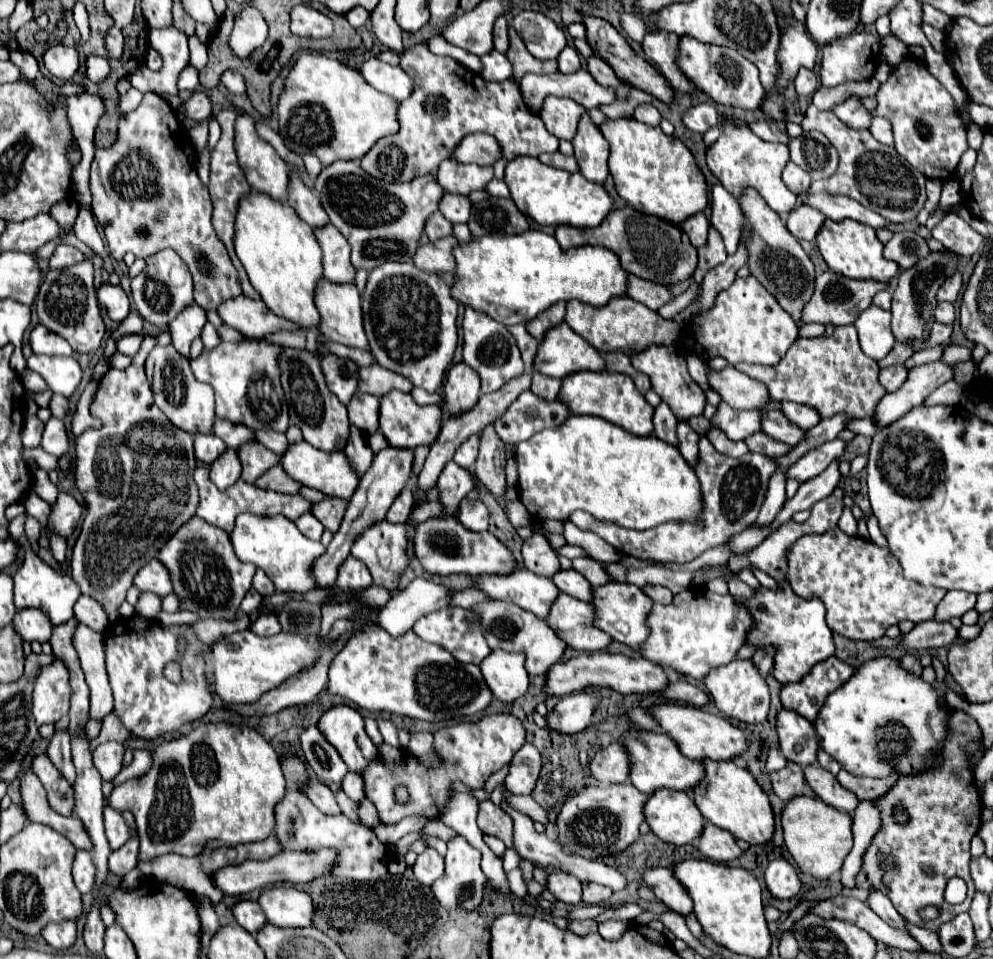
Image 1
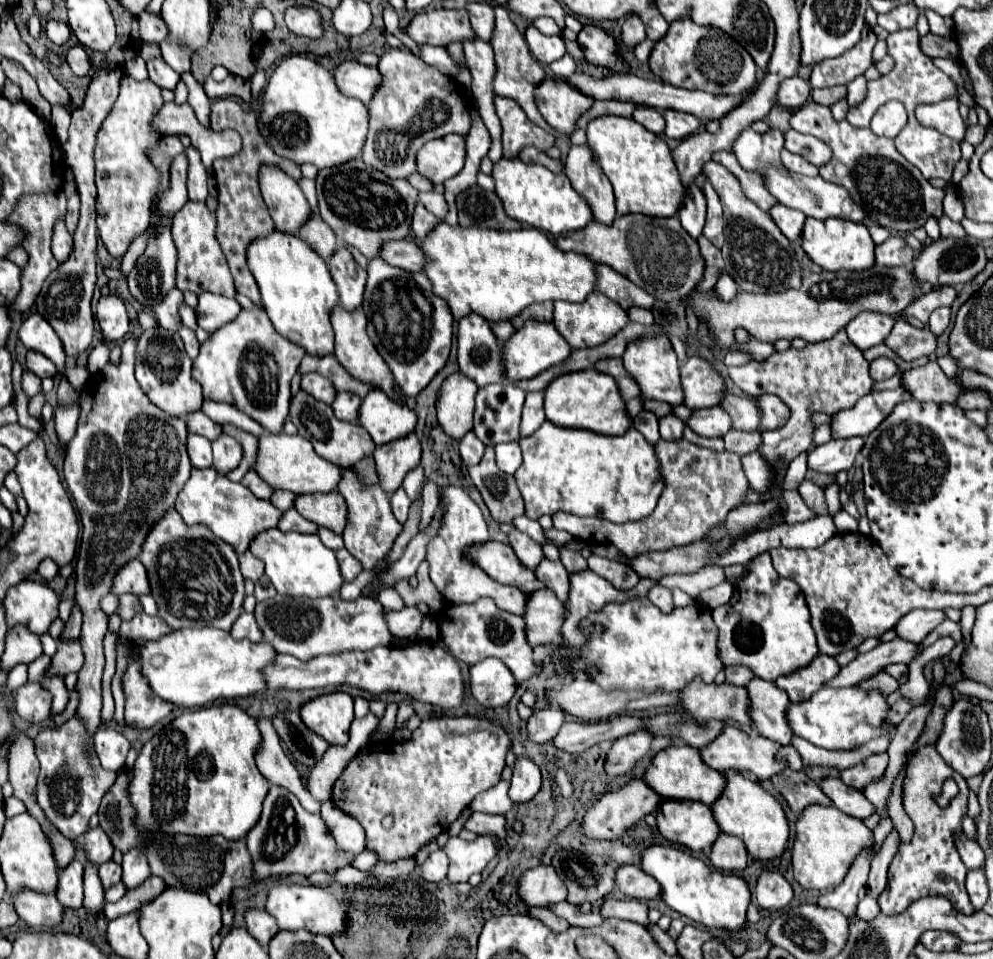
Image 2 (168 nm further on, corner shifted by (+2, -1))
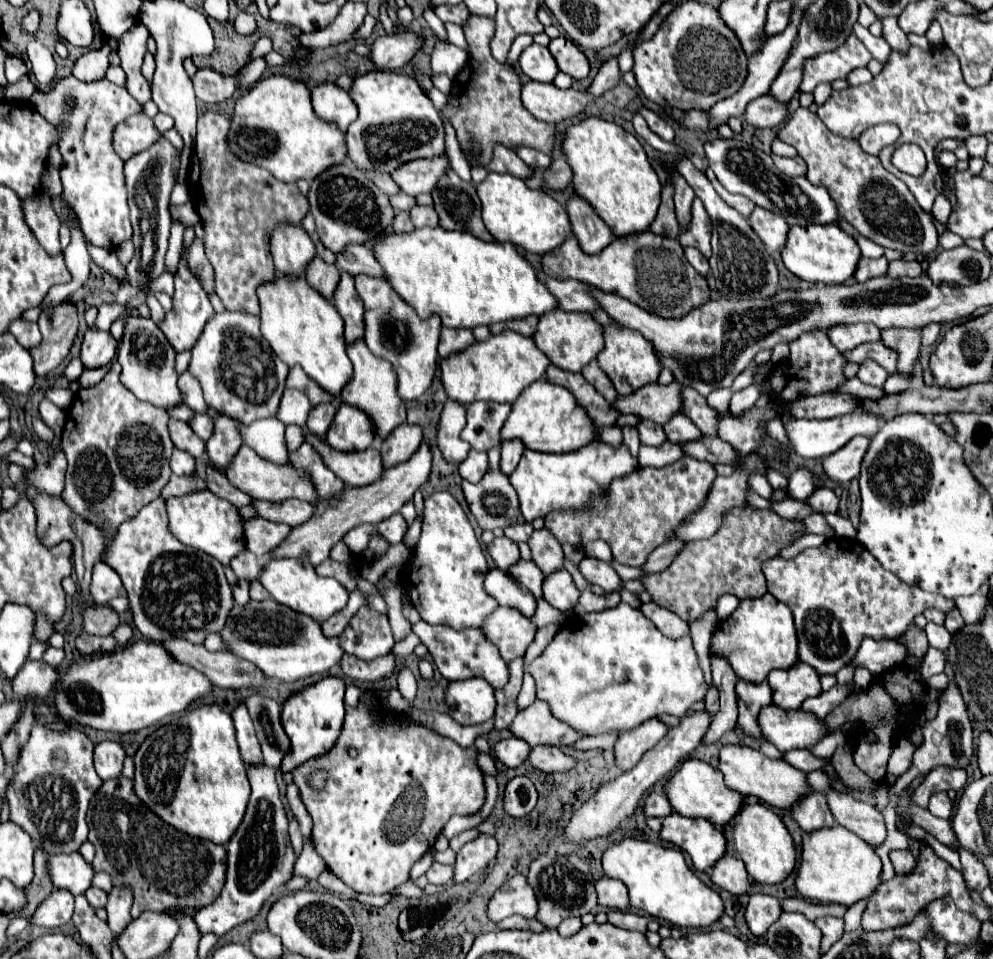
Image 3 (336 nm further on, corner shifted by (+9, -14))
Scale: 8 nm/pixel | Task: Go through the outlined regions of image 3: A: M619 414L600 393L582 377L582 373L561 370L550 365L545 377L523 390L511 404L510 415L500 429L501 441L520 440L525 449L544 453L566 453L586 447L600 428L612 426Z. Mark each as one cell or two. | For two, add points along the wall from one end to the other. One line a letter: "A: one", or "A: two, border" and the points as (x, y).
A: two, border (543, 378), (549, 383), (562, 385), (573, 396), (593, 425), (598, 429)

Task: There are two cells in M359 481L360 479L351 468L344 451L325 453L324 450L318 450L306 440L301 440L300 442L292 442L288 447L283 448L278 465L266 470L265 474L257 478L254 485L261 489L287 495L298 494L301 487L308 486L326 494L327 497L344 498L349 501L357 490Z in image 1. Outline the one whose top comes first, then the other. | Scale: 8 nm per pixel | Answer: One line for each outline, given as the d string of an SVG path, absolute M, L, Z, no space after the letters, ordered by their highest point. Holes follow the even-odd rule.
M306 440L292 442L288 447L283 448L280 459L278 459L278 466L290 478L293 478L293 481L299 482L302 487L315 488L315 490L326 494L327 497L344 498L349 501L359 486L360 479L351 468L344 451L325 453L324 450L318 450Z
M278 465L266 470L265 474L257 478L254 485L261 489L287 495L298 494L302 487L299 482L293 481L293 478L290 478L286 472L282 471Z

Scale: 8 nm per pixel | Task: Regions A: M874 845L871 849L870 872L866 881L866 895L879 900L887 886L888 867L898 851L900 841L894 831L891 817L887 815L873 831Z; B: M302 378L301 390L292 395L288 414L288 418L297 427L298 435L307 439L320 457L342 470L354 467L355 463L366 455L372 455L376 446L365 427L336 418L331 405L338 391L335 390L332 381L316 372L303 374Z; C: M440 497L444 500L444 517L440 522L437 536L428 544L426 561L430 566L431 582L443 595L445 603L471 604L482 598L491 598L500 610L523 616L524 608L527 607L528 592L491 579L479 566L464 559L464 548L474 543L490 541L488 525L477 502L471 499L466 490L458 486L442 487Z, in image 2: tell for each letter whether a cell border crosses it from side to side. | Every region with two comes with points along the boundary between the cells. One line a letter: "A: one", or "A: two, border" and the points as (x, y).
A: two, border (893, 830), (885, 837), (880, 849), (872, 855)
B: two, border (301, 390), (303, 389), (318, 400), (330, 405)
C: one

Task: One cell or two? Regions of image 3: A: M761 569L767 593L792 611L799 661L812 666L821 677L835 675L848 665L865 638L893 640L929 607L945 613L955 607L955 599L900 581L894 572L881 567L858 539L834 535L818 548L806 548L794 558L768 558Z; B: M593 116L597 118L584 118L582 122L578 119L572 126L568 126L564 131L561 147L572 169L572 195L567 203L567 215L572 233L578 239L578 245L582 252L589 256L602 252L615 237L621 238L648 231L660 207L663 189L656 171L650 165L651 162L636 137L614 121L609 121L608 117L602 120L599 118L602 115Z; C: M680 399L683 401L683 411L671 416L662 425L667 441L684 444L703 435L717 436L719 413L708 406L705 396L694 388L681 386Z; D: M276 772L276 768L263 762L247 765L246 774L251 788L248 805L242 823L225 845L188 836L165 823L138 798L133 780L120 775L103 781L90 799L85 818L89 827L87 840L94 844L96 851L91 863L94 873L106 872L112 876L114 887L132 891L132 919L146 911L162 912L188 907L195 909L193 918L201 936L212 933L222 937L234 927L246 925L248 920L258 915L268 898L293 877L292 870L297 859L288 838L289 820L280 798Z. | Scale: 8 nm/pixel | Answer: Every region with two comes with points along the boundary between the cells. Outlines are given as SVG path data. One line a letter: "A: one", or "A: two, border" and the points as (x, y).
A: one
B: two, border (572, 194), (577, 194), (591, 207), (606, 224), (614, 237)
C: two, border (682, 411), (693, 423), (703, 434)
D: two, border (225, 845), (223, 885), (218, 895), (210, 903), (199, 907), (195, 911)

